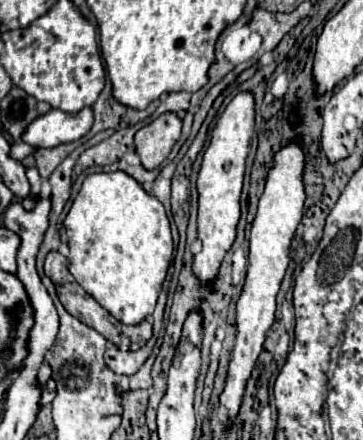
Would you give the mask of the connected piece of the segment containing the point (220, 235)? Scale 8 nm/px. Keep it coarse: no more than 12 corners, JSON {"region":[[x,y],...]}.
{"region":[[254,94],[220,114],[198,174],[194,276],[210,282],[240,218]]}

